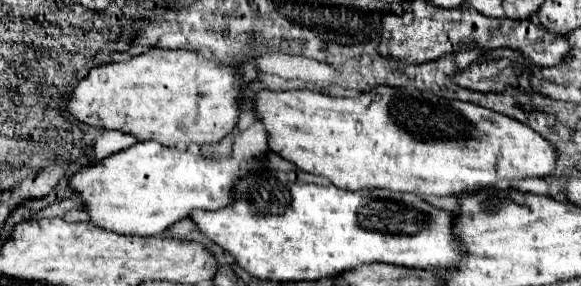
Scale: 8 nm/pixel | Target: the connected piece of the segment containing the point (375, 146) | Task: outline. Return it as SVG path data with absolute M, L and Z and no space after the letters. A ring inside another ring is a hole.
M377 86L377 88L373 88L369 92L363 92L363 94L355 96L355 98L335 98L335 96L327 96L327 94L321 94L321 92L309 92L309 90L285 90L285 92L261 90L257 94L255 102L257 102L257 114L259 114L261 122L267 128L269 148L273 152L283 156L285 160L295 162L299 170L311 172L311 174L317 174L317 176L325 176L337 188L345 188L345 190L385 188L385 190L393 190L393 192L415 192L415 194L439 196L439 198L441 196L467 196L467 194L491 188L493 184L497 184L501 180L517 182L517 180L525 180L525 178L545 178L555 170L555 164L557 164L557 158L559 158L553 144L549 140L541 138L541 134L537 134L531 126L525 126L523 122L519 122L515 118L509 118L505 114L499 114L499 112L493 112L489 108L469 104L469 102L461 102L461 100L439 98L439 96L433 96L431 92L393 88L393 86Z

